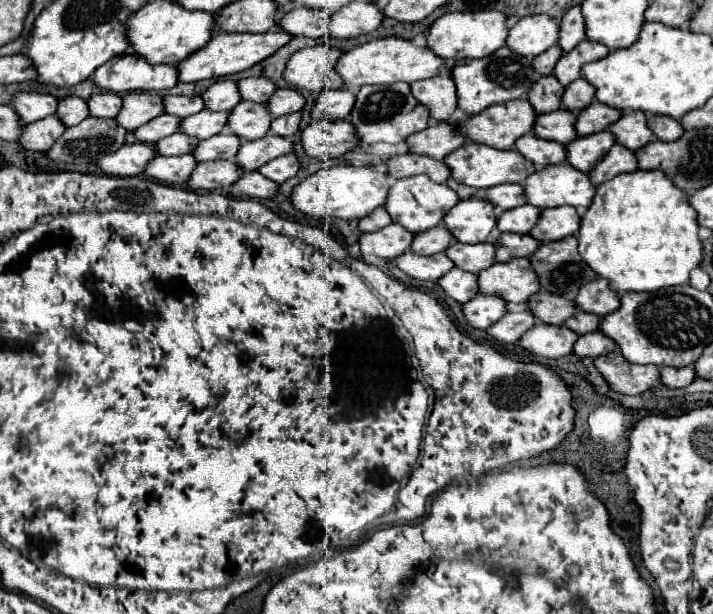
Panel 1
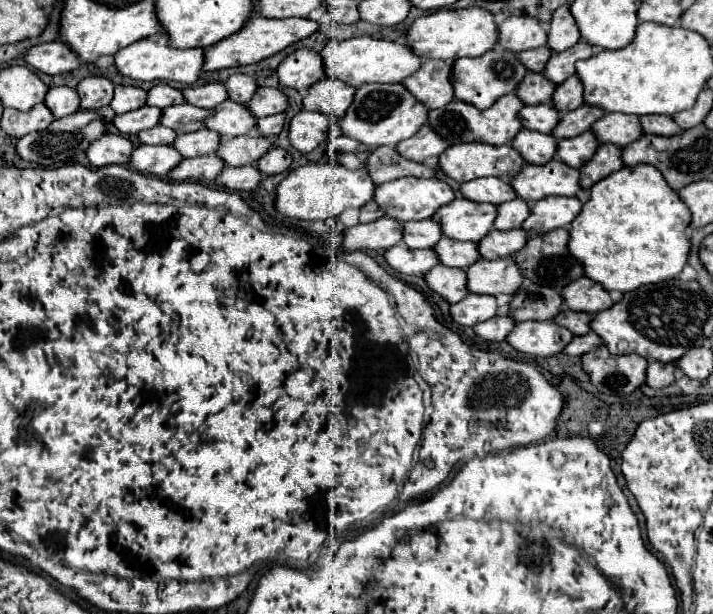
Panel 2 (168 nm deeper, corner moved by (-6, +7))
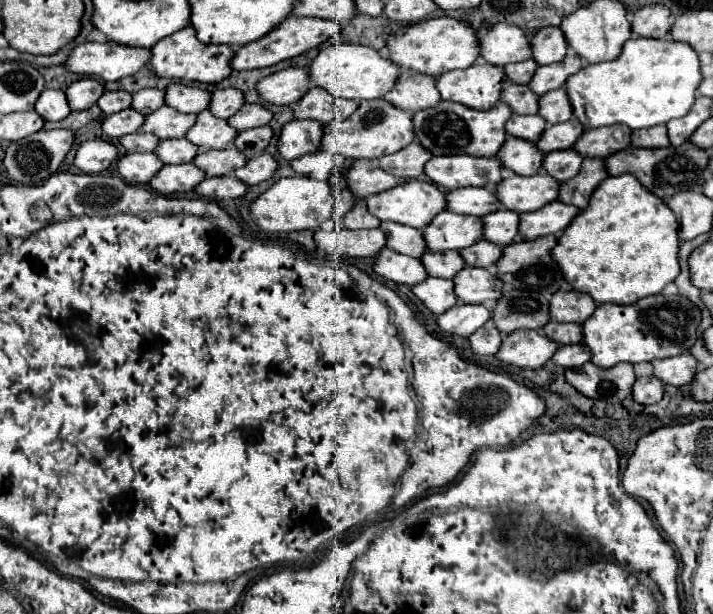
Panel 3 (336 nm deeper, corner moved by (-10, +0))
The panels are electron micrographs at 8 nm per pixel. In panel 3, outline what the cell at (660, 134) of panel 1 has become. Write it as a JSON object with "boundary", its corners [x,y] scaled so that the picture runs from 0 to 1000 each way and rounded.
{"boundary":[[[933,205],[905,208],[902,215],[885,215],[885,238],[891,238],[891,241],[930,241],[935,235],[938,235],[938,228],[935,228]]]}

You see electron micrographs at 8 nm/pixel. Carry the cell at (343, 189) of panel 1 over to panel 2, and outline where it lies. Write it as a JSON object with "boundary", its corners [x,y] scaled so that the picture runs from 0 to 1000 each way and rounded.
{"boundary":[[[433,265],[414,279],[408,279],[388,305],[388,344],[414,353],[414,357],[464,357],[475,353],[484,340],[506,340],[515,327],[526,318],[526,298],[512,272],[506,275],[487,275],[481,269],[450,269]]]}

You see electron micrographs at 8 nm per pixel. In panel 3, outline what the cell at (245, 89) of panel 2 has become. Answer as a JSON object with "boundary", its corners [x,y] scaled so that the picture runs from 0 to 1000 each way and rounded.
{"boundary":[[[313,143],[313,147],[299,147],[296,150],[296,166],[293,166],[293,182],[304,192],[321,192],[344,169],[341,153],[330,143]]]}

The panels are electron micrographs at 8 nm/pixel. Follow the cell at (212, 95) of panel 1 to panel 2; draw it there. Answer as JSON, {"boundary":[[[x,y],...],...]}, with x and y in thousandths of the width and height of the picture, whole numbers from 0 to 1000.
{"boundary":[[[290,135],[290,138],[279,138],[279,142],[265,142],[257,145],[262,168],[285,174],[285,178],[299,178],[302,171],[310,171],[313,164],[321,161],[318,142],[313,135]]]}

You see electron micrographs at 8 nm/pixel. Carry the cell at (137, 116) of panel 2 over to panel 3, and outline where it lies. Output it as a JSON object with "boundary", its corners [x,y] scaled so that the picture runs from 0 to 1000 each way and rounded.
{"boundary":[[[175,176],[170,182],[161,182],[156,189],[147,189],[142,195],[142,208],[147,218],[153,218],[156,225],[164,225],[164,221],[175,221],[175,218],[184,218],[184,215],[192,215],[201,202],[201,186],[184,179],[184,176]]]}

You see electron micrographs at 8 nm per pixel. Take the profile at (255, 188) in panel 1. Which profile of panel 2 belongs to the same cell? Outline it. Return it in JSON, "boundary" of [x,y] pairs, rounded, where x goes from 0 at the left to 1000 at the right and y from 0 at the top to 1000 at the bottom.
{"boundary":[[[346,269],[346,272],[316,272],[313,282],[302,292],[302,298],[310,308],[321,308],[321,311],[355,311],[360,308],[360,301],[366,298],[369,285],[358,269]]]}

